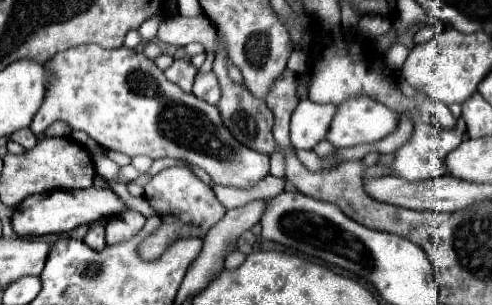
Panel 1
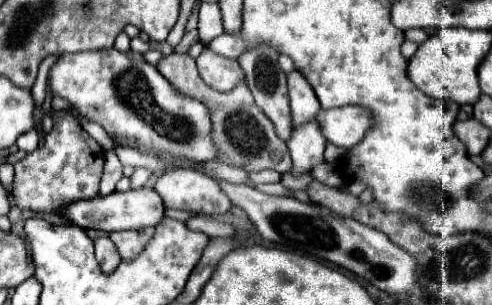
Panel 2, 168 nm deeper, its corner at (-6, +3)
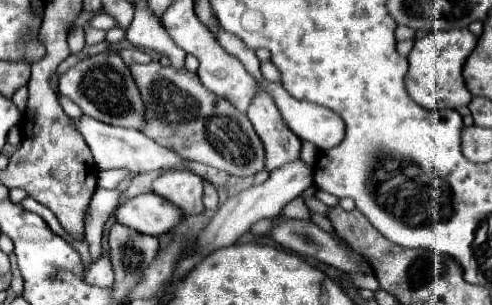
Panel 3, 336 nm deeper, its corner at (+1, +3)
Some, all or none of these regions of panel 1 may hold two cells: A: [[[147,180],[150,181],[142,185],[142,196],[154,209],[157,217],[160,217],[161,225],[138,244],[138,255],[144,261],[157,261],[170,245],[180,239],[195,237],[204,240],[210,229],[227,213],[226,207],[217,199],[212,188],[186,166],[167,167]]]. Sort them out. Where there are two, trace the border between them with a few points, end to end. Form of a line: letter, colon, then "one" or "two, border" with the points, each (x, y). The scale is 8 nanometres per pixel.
A: one

